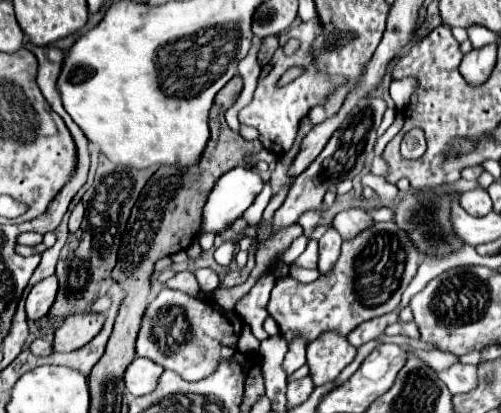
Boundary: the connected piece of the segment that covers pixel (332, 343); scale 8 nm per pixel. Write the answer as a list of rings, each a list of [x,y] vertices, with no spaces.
[[[324,333],[314,343],[308,345],[308,367],[314,385],[324,385],[334,381],[340,371],[352,363],[356,349],[348,345],[346,337],[338,333]]]

